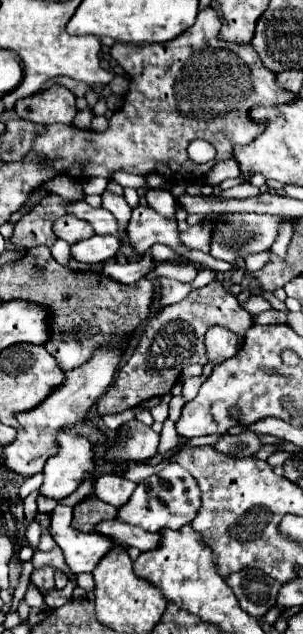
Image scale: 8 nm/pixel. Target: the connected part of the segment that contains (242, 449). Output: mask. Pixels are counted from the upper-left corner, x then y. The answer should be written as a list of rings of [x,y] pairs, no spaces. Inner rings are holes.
[[[240,431],[238,435],[224,435],[214,449],[218,449],[220,453],[226,453],[230,457],[252,457],[260,451],[262,441],[256,433],[252,431]]]

